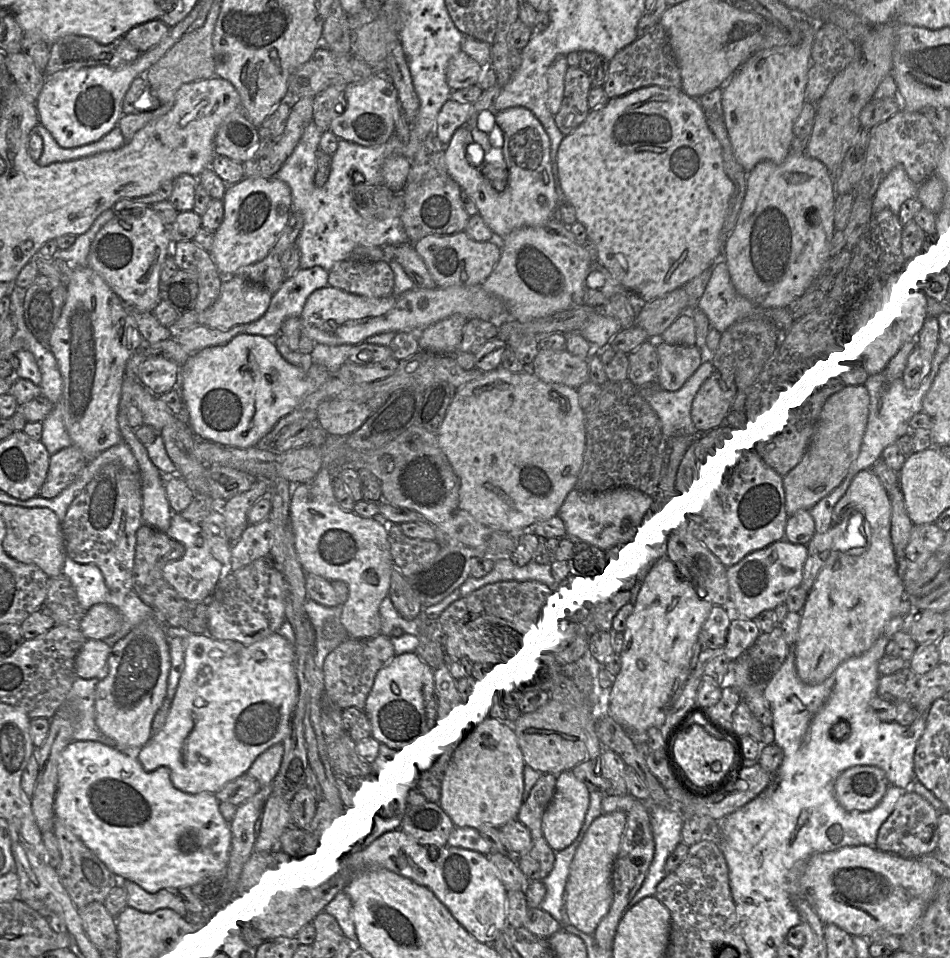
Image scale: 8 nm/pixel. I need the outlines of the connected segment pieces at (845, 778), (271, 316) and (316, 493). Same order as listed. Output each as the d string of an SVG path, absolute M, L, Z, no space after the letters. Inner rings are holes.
M853 766L835 780L834 796L847 811L869 811L884 796L889 783L877 766Z
M320 266L308 269L299 268L290 278L286 279L280 289L273 294L266 313L258 320L246 325L244 333L275 338L281 334L283 322L291 317L300 317L309 296L317 289L328 286L329 272Z
M321 468L314 480L293 487L289 514L295 536L295 550L306 574L318 575L329 581L339 580L347 584L349 595L347 601L341 606L340 622L349 638L371 639L380 634L379 607L389 594L391 572L395 567L391 555L388 527L380 517L363 518L354 511L344 510L335 499L333 478L326 468Z

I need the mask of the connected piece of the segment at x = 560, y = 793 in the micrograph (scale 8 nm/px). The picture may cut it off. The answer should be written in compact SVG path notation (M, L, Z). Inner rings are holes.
M571 771L556 775L554 795L542 816L542 832L556 852L569 846L578 836L589 807L588 788Z

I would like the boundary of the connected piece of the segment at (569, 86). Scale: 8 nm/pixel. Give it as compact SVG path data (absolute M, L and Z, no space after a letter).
M568 67L564 78L564 94L560 110L554 120L559 131L569 135L588 116L588 94L591 89L587 72L580 67Z

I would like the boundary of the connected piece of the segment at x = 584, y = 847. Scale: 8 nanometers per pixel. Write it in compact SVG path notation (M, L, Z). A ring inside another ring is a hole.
M602 813L590 824L573 856L565 886L566 921L580 931L593 934L608 913L613 899L612 868L626 824L626 813Z

